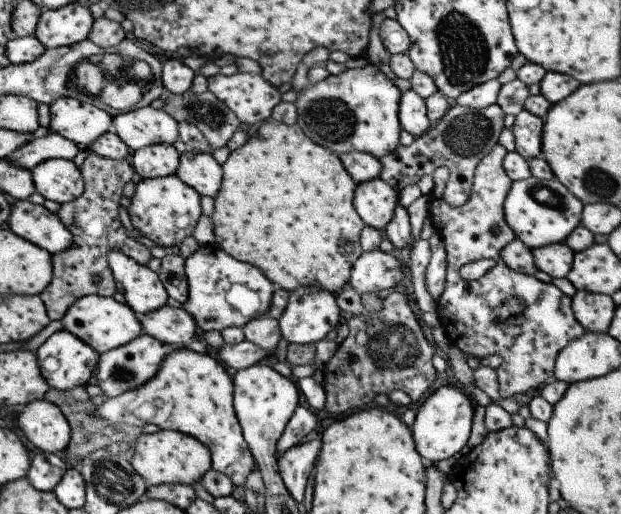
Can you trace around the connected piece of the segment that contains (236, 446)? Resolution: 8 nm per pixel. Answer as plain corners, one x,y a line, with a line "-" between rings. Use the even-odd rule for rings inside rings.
176,347
165,356
151,381
106,400
93,416
115,424
156,424
163,430
192,435
211,451
212,469
226,474
235,487
243,486
255,464
234,413
232,394
232,377
217,358

